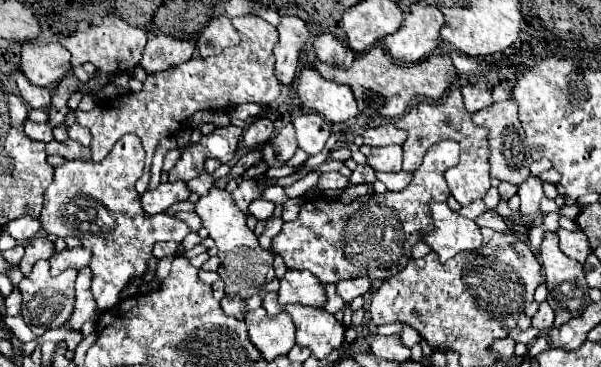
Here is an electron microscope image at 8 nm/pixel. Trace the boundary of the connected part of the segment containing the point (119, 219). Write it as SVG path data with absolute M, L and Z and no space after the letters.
M124 135L100 163L76 159L60 165L44 195L46 207L40 213L42 229L56 237L78 237L84 247L92 249L92 295L100 313L112 309L120 301L120 293L148 271L152 247L158 241L180 243L190 233L188 225L174 215L144 215L140 195L134 187L142 171L142 143L136 135Z

